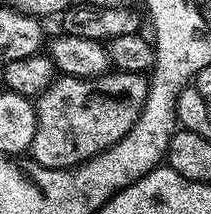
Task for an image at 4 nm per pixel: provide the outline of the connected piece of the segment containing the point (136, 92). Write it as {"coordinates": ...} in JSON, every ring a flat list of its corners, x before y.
{"coordinates":[[111,71,92,78,59,75,36,97,38,129,29,151,33,163,45,168,76,168,108,150,140,118,147,87,147,77,140,72]]}

